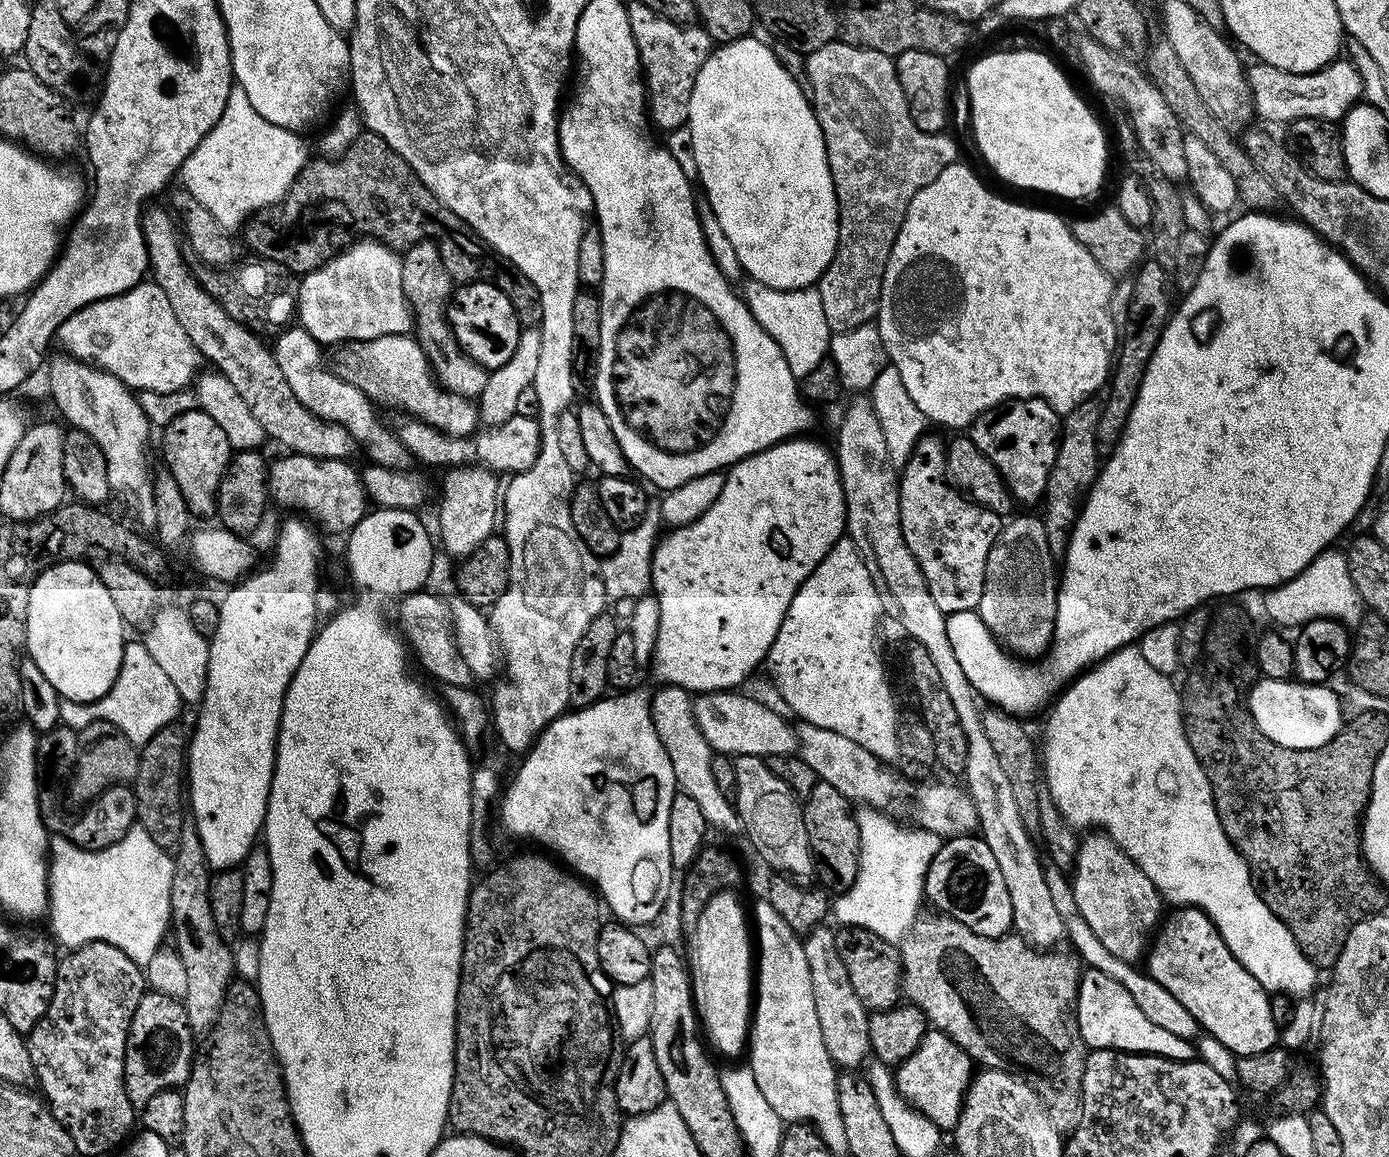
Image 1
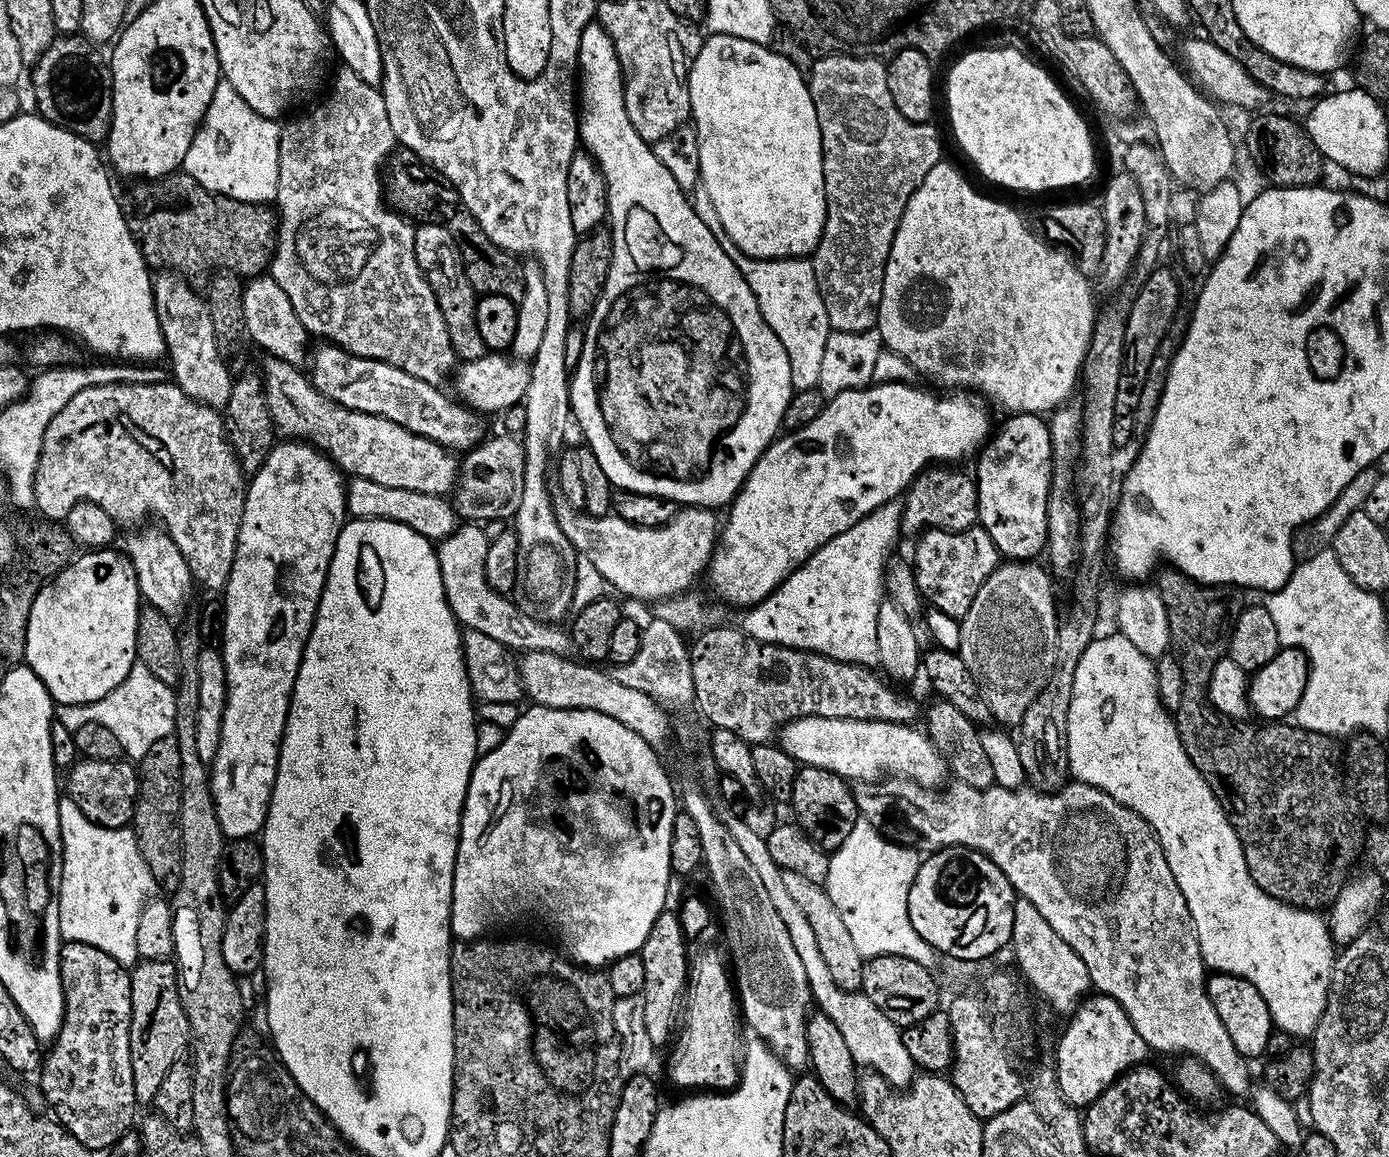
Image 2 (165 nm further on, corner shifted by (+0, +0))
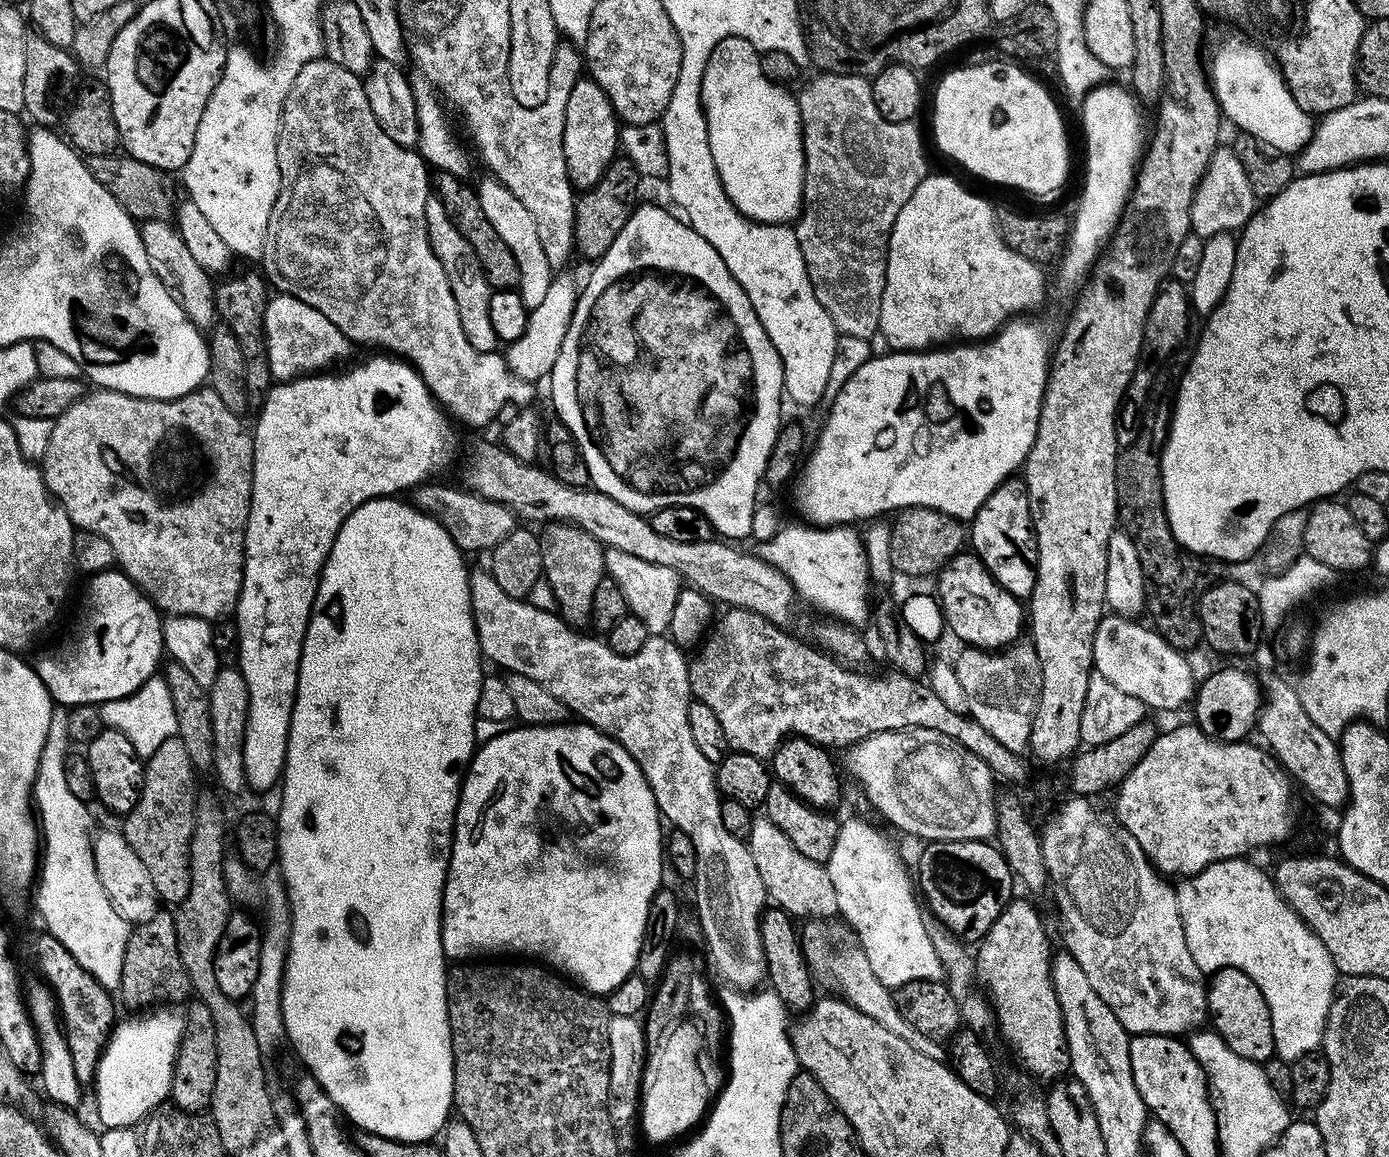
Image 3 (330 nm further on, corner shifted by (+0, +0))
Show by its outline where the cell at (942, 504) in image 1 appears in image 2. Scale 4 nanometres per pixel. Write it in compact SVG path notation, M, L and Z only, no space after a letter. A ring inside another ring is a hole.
M979 526L961 532L930 528L919 533L916 542L910 563L921 597L939 612L957 618L964 617L982 582L990 578L990 574L1002 560L1000 551L996 549L994 542L990 542L990 534L986 534L986 530Z

